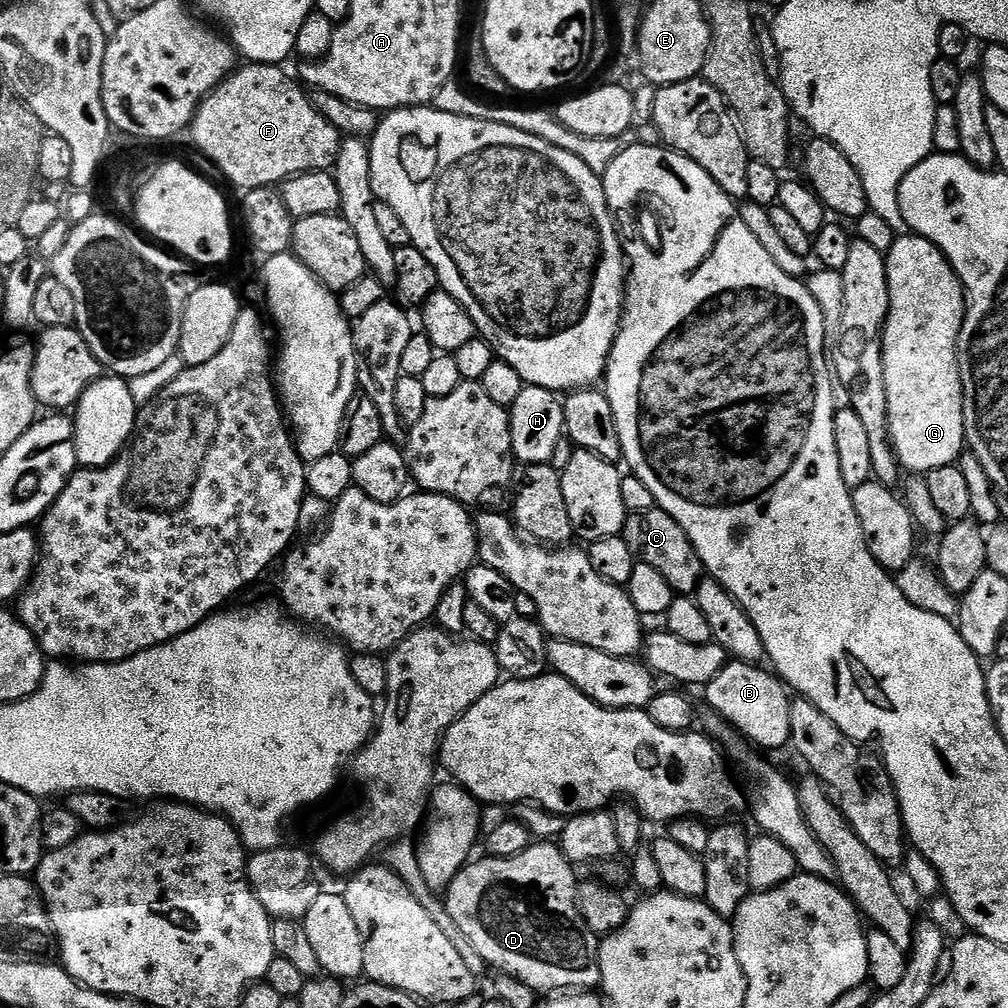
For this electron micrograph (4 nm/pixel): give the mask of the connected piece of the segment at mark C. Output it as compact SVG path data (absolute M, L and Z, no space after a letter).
M657 506L645 512L629 512L622 535L637 561L646 566L654 566L654 570L658 570L670 582L673 593L692 596L700 581L705 579L704 563L696 559L696 551L686 530L682 530L682 526L678 526L678 522L674 522L666 510Z

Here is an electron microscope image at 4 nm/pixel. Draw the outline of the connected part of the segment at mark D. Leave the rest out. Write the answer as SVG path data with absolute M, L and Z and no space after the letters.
M533 842L522 854L483 859L465 864L446 889L450 918L454 918L458 930L466 934L474 950L478 950L497 973L514 977L537 994L595 989L600 983L600 940L582 918L576 901L577 869L564 857L562 849L555 843Z

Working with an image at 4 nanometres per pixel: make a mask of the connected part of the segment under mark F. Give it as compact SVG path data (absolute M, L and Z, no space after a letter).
M248 62L243 66L229 74L196 109L190 125L193 142L240 190L279 186L302 172L331 169L342 134L300 93L301 85L274 64Z

